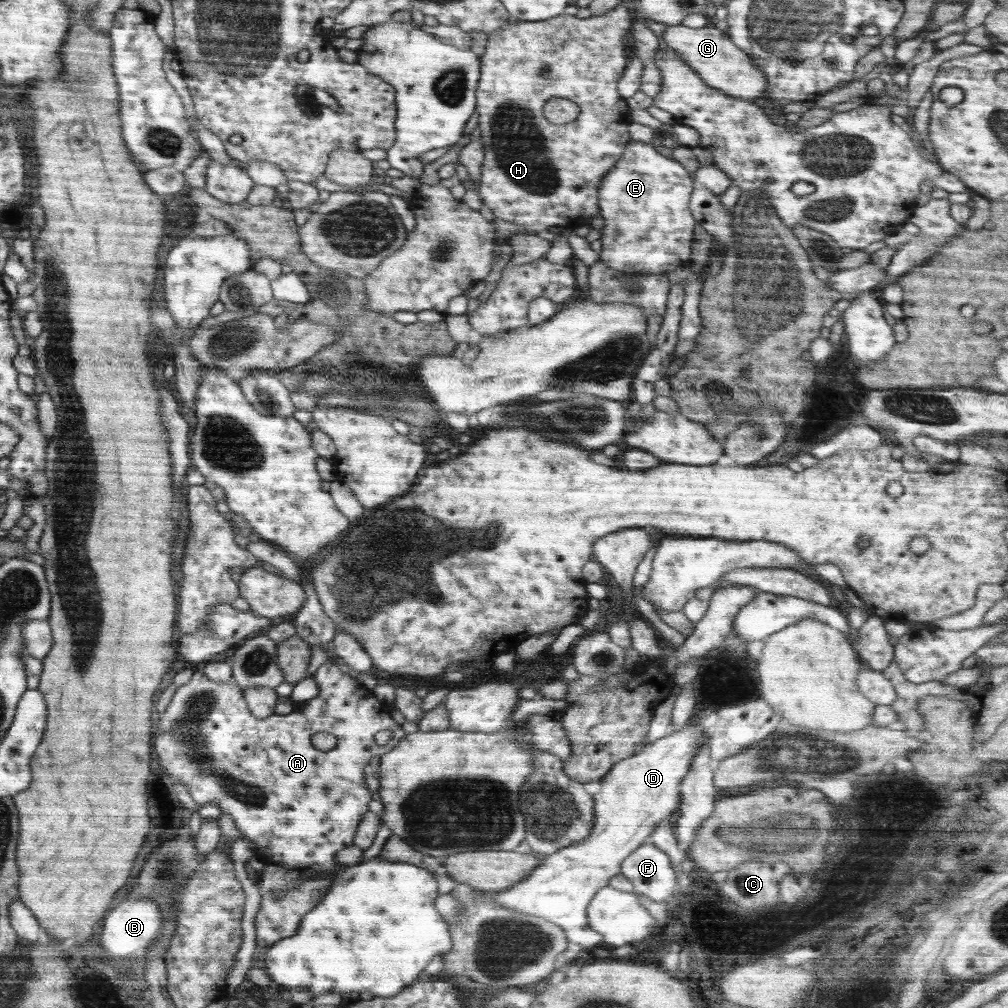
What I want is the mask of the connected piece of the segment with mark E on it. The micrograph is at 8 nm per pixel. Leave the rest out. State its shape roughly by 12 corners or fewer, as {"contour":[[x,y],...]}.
{"contour":[[631,140],[598,188],[599,261],[632,276],[689,266],[692,178]]}

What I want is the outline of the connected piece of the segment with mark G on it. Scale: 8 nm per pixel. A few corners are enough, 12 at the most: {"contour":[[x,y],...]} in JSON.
{"contour":[[668,26],[667,48],[728,96],[764,96],[766,75],[727,31]]}

